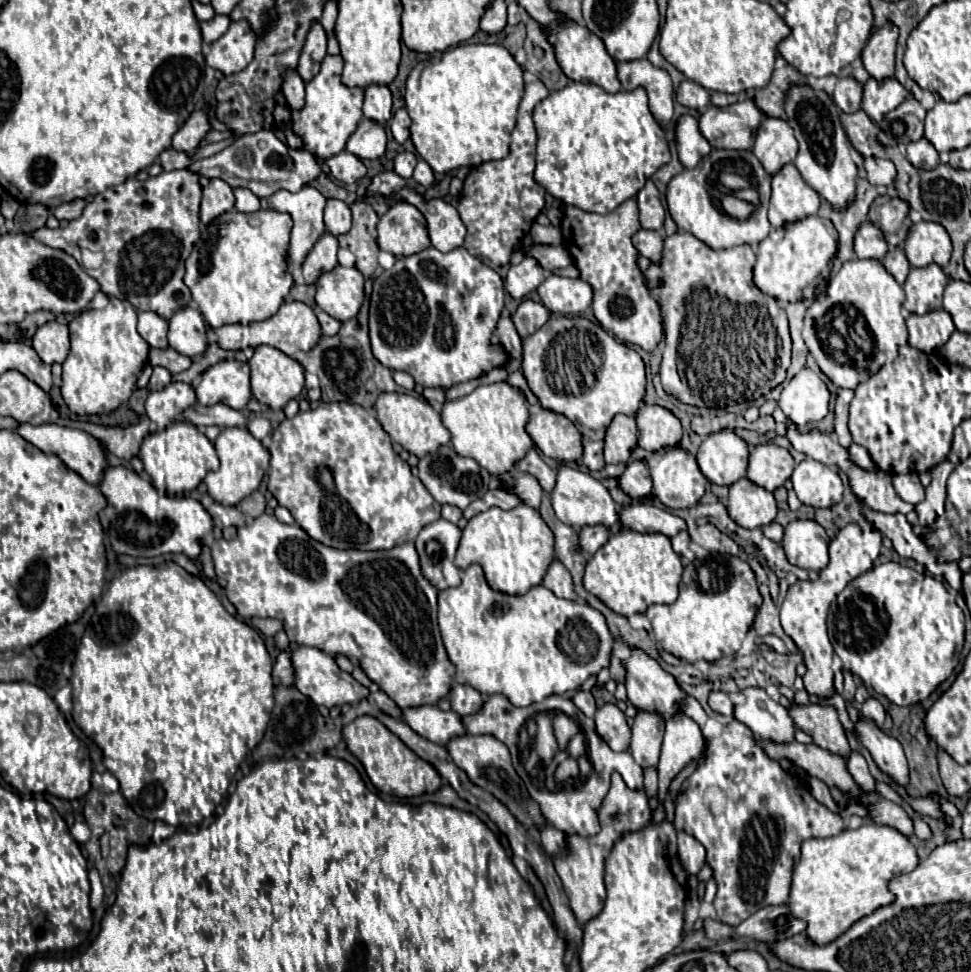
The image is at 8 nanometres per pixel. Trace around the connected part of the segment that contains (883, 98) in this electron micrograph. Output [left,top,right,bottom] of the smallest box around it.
[862,77,908,123]

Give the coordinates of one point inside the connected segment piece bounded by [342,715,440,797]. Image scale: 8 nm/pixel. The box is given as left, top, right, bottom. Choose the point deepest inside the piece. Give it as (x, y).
(393, 768)

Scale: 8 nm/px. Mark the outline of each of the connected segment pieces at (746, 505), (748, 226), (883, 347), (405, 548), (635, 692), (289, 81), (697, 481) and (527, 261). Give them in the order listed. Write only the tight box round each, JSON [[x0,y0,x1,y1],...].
[[728,477,778,529],[666,159,770,249],[802,259,908,389],[210,513,454,707],[622,647,686,719],[282,69,304,109],[646,447,708,509],[504,257,544,301]]

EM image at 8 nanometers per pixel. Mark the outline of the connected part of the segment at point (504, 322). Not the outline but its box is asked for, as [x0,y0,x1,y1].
[496,315,522,361]

